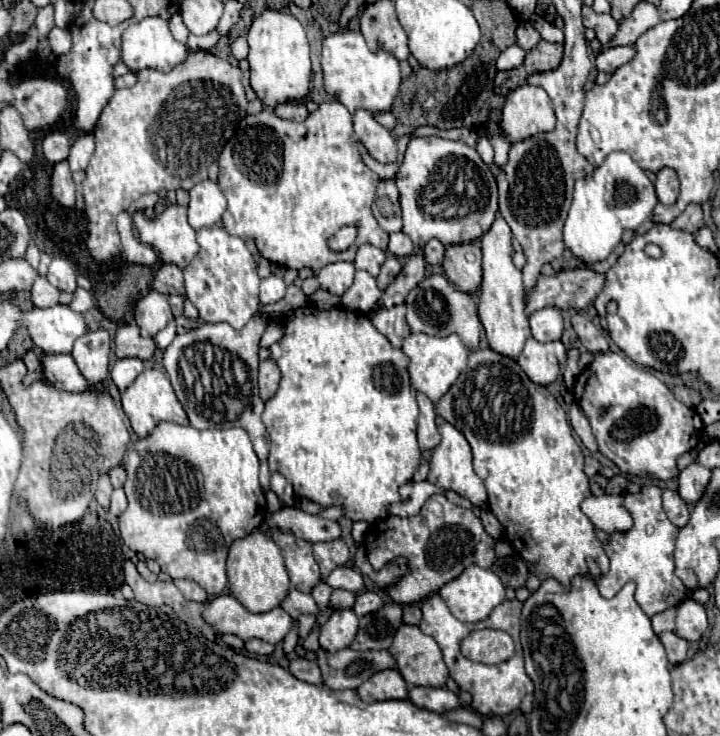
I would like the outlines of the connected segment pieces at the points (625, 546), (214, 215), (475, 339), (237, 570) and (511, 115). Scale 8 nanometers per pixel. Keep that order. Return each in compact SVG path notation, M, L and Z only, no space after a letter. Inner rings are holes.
M655 485L641 487L639 493L623 493L621 505L633 517L633 527L609 535L609 541L603 543L603 549L611 561L611 567L607 573L601 573L597 561L587 561L589 575L593 577L603 597L613 597L625 583L635 581L637 603L649 617L653 617L655 613L671 609L673 605L677 605L679 599L687 595L685 583L675 575L675 561L673 561L673 549L675 549L675 539L679 529L665 515L661 505L661 489ZM675 591L679 593L677 597L673 595Z
M201 181L191 191L189 201L189 225L199 231L203 227L213 227L221 221L227 207L227 199L215 181Z
M427 275L425 281L421 281L421 285L411 289L411 293L405 299L405 307L407 307L407 323L411 331L421 331L427 335L437 335L437 337L457 333L469 349L475 349L479 345L477 307L473 299L467 293L457 291L457 287L449 283L447 277Z
M255 529L243 539L233 541L227 557L227 577L229 589L249 609L251 613L267 613L273 607L279 607L283 597L289 591L289 577L283 565L283 555L279 545L261 529Z
M521 85L513 89L503 105L501 125L511 143L551 131L555 127L555 115L547 93L533 85Z

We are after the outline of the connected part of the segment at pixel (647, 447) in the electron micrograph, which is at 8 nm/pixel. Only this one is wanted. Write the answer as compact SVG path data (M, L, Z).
M613 351L595 355L593 363L577 377L573 395L575 395L577 405L581 407L581 411L591 423L601 455L605 455L623 473L629 473L629 475L639 475L639 477L647 475L647 477L661 479L661 481L669 481L677 477L679 475L677 459L683 453L695 449L703 435L703 421L695 409L675 399L673 393L667 389L667 385L659 381L651 371L641 369L639 365L627 361L625 357Z

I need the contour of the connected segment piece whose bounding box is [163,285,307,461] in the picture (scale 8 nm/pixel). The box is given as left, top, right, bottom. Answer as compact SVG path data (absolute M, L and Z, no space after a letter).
M289 285L287 295L281 301L265 305L241 331L235 331L227 323L203 323L197 331L177 335L173 339L173 343L165 349L163 365L169 373L177 399L195 429L225 429L225 423L229 427L241 427L247 431L257 457L261 461L267 459L269 433L261 421L263 399L259 397L257 385L259 341L271 319L289 315L303 305L307 305L307 295L301 291L301 287Z

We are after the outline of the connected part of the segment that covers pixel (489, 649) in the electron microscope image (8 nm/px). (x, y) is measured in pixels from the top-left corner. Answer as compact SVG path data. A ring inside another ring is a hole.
M481 629L461 641L461 653L477 663L503 663L513 657L513 639L505 631Z

